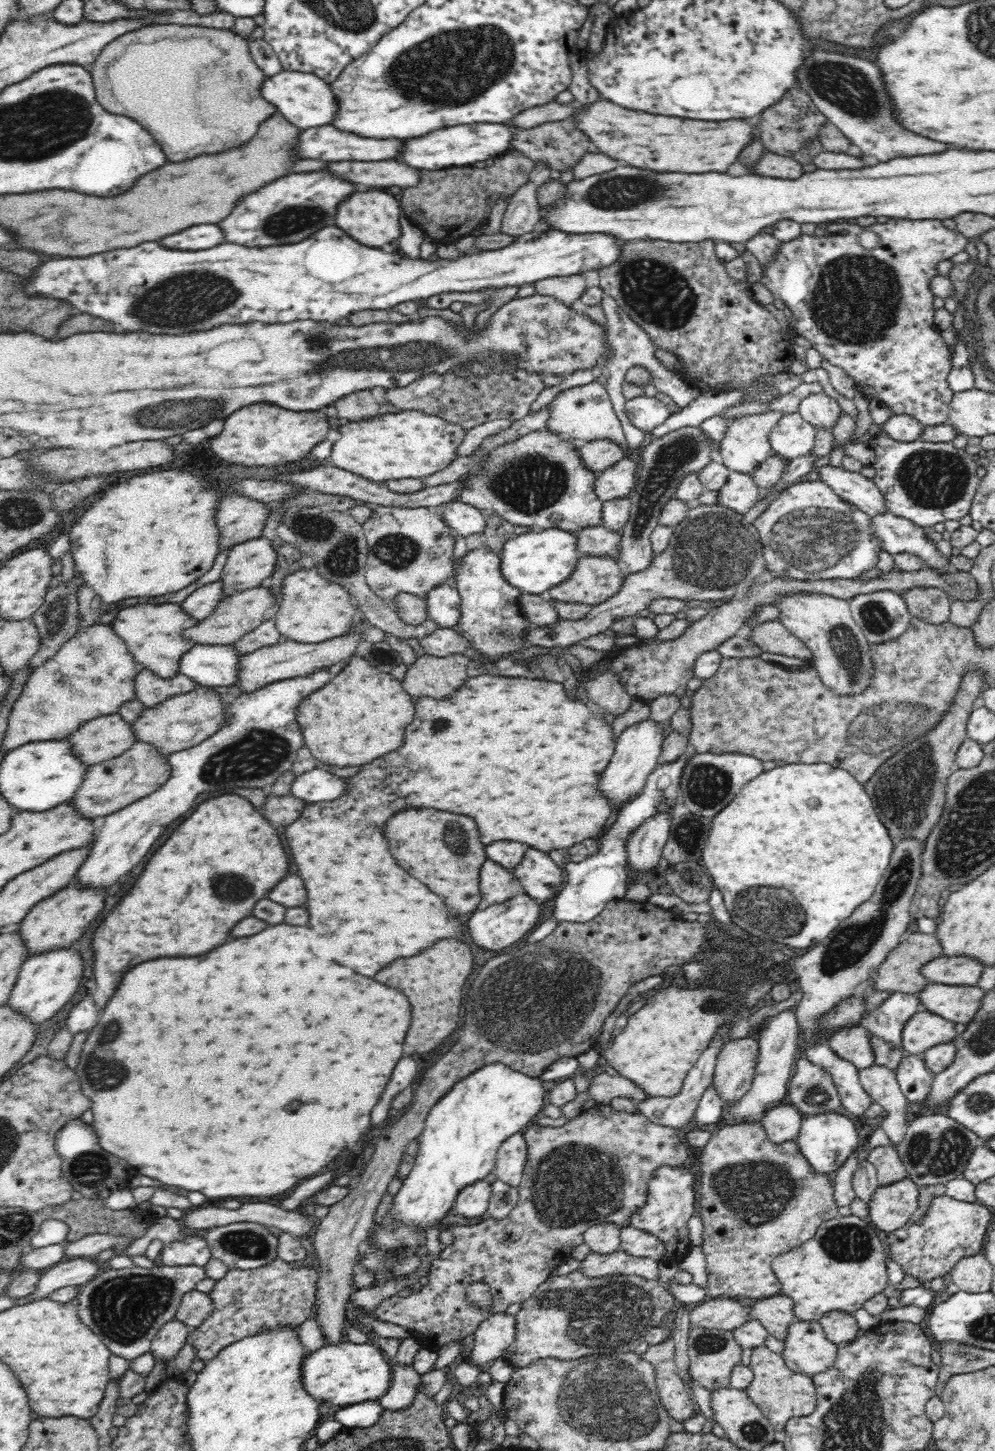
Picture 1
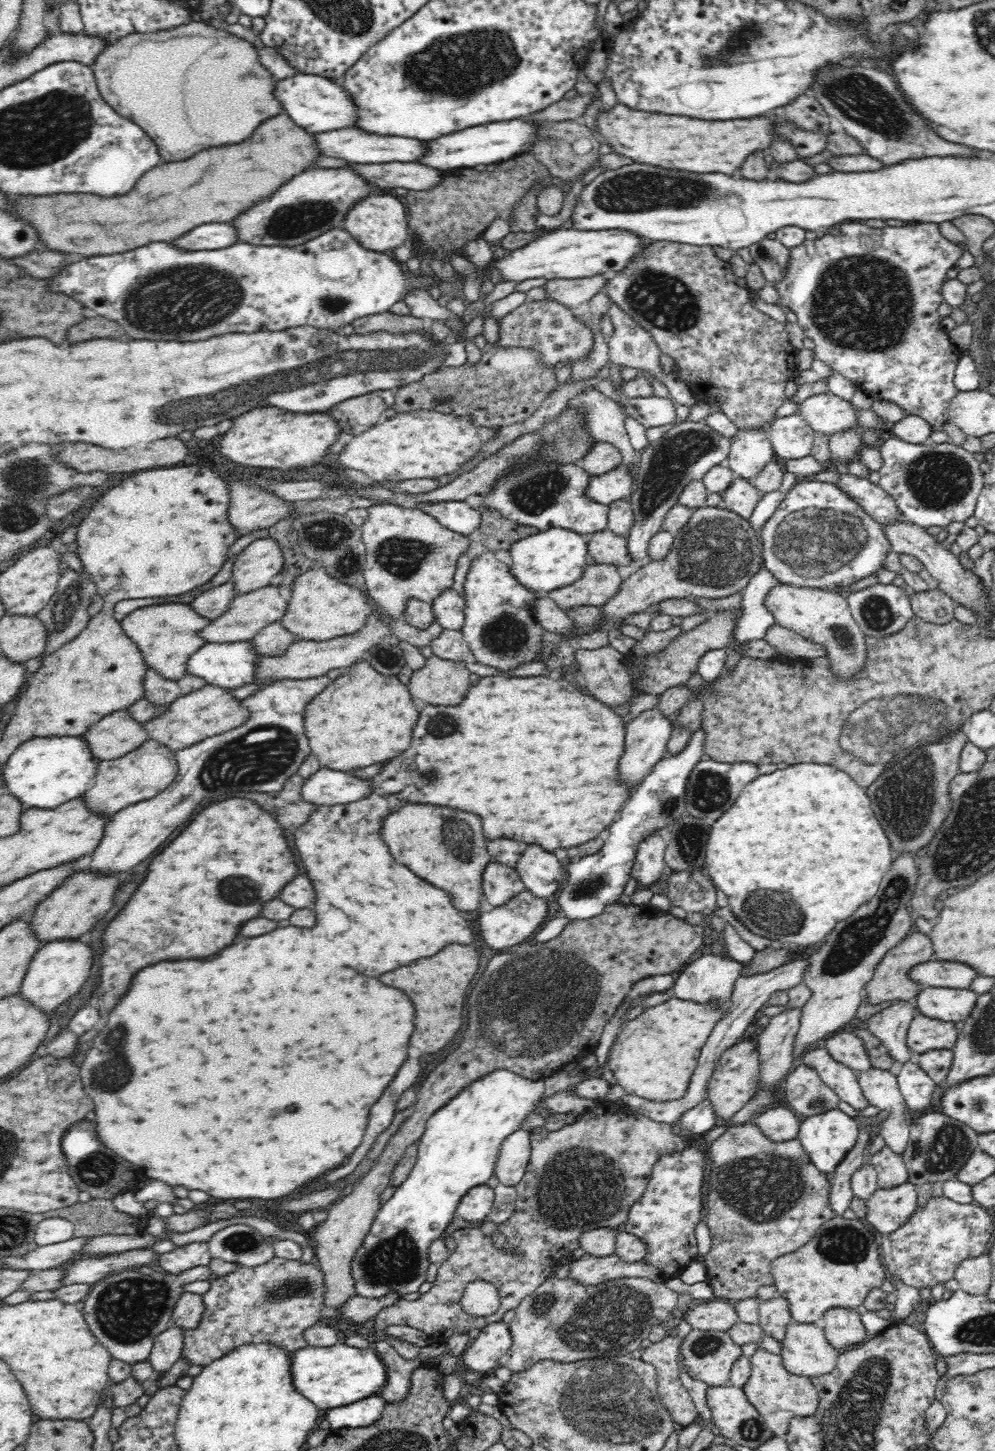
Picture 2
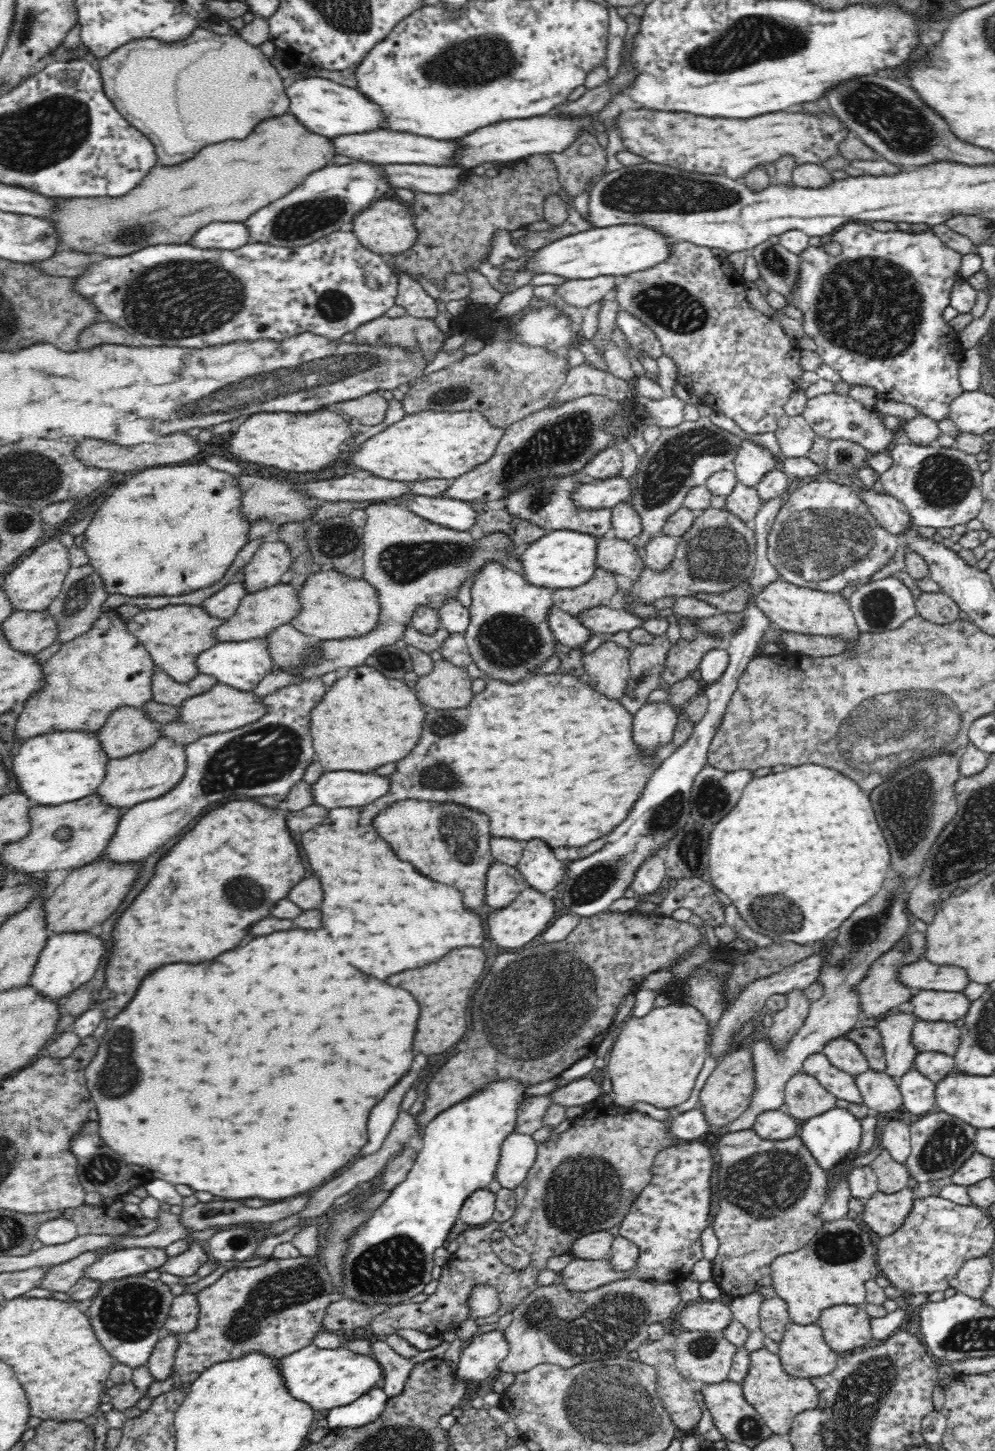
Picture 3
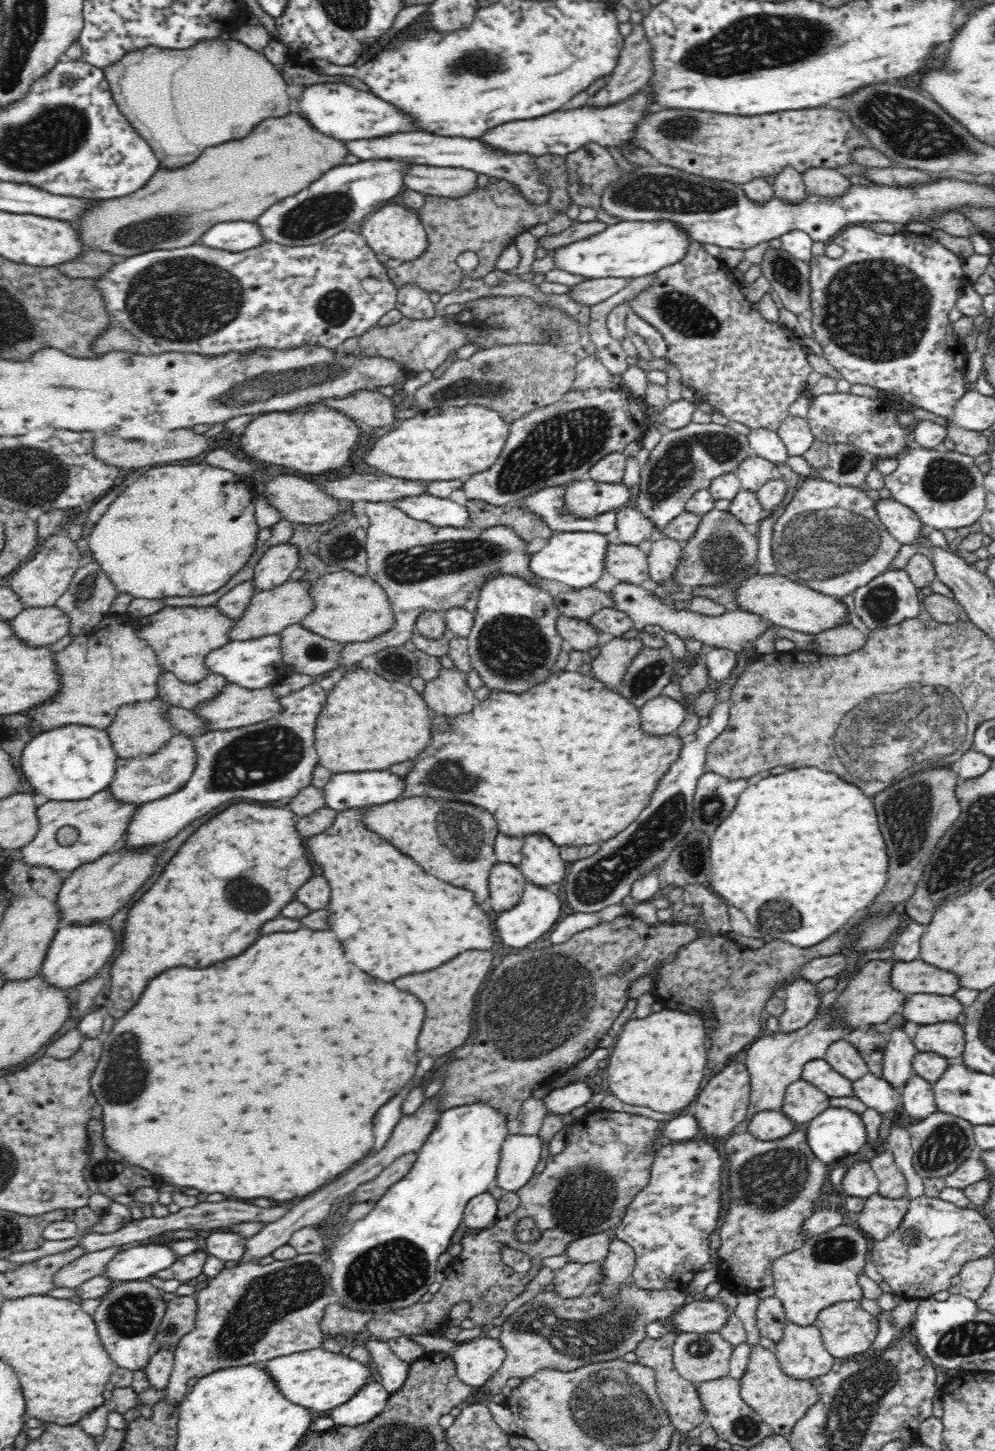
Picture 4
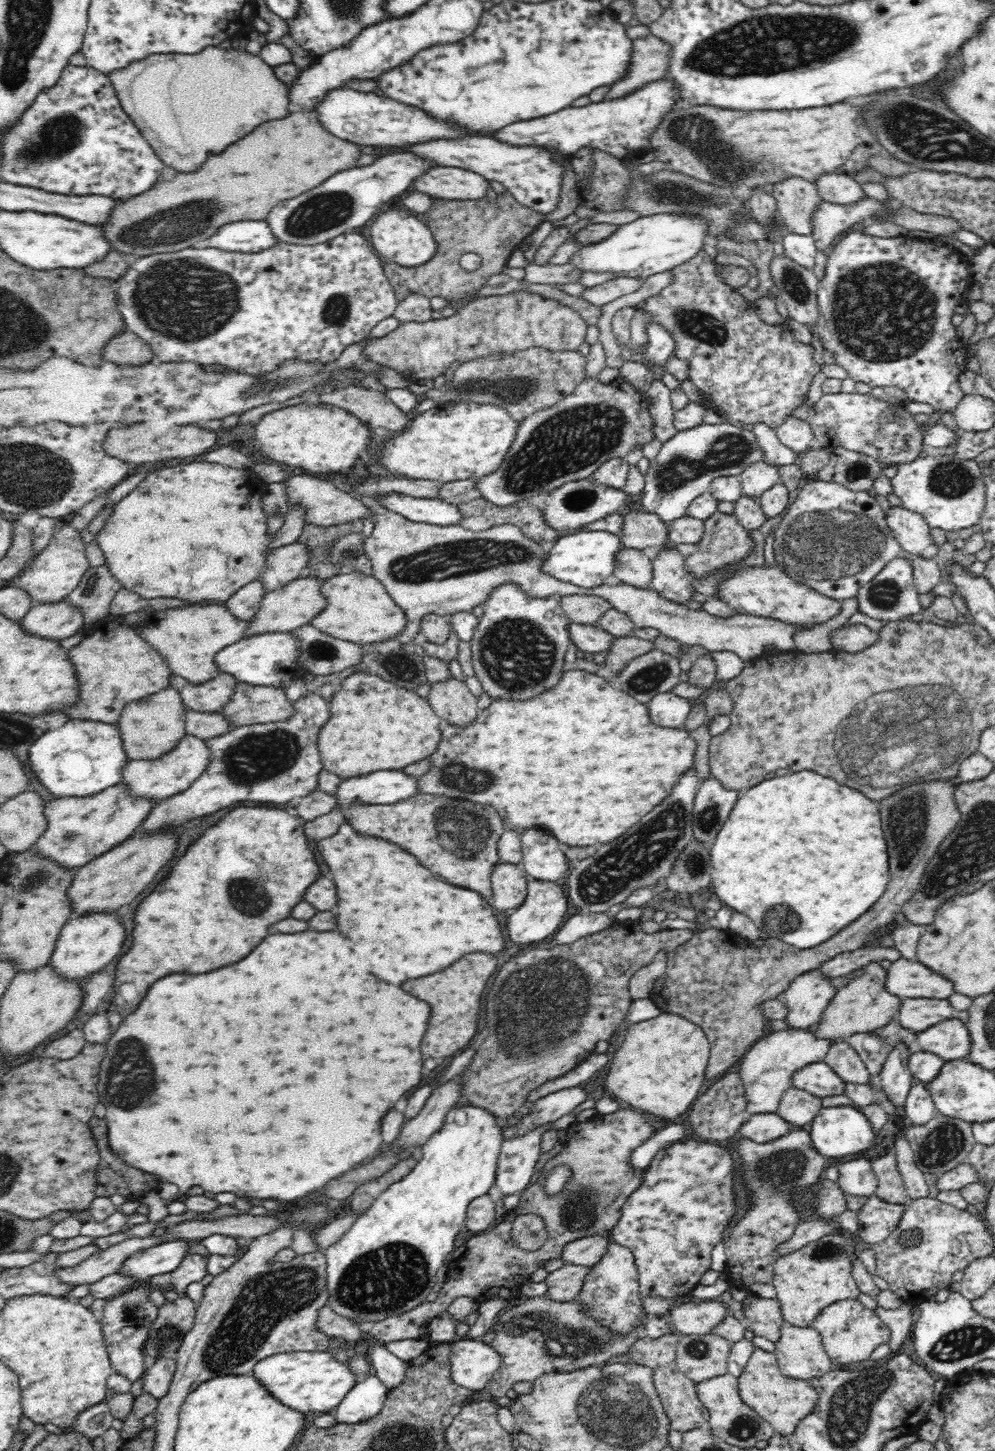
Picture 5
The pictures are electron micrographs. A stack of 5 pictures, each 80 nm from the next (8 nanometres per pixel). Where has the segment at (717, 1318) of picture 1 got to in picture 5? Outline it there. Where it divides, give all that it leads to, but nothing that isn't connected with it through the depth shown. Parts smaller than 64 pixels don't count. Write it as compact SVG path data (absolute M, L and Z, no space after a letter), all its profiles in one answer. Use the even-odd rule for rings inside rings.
M718 1300L690 1301L673 1306L669 1315L680 1335L703 1335L711 1333L716 1325L729 1314L728 1305Z

